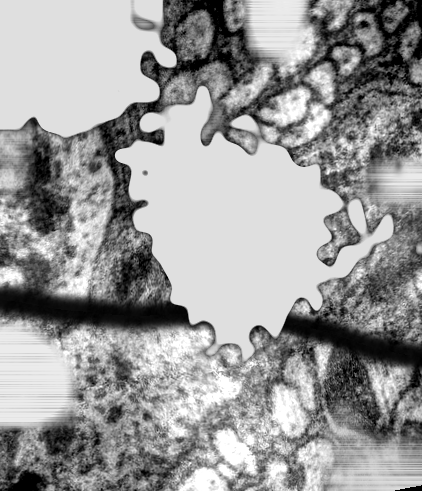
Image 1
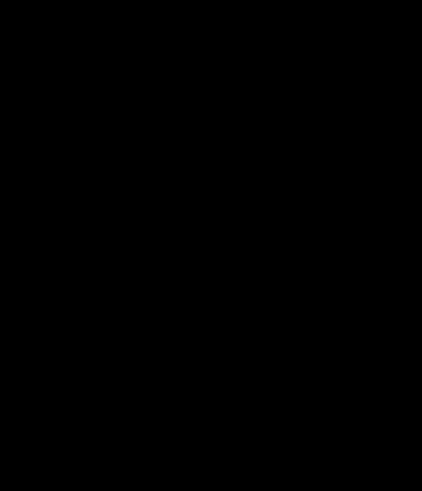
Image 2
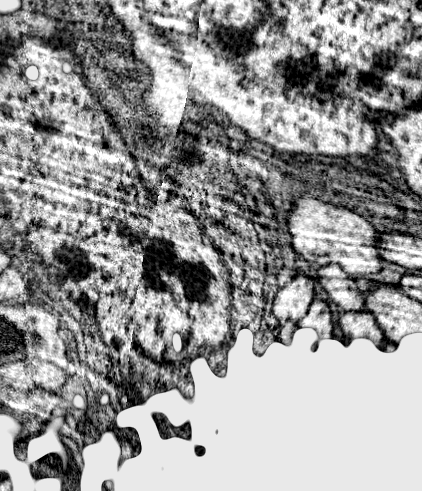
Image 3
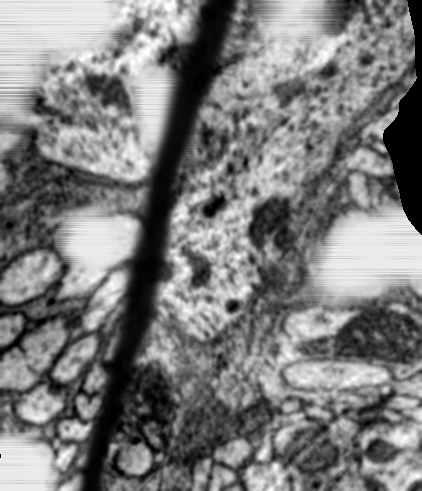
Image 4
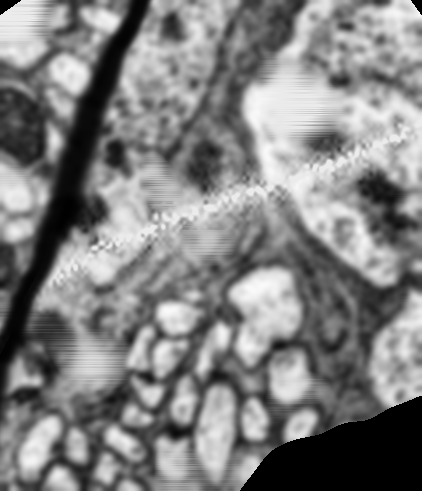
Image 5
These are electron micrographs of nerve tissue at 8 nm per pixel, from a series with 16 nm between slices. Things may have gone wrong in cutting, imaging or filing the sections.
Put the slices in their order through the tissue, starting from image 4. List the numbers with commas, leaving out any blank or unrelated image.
4, 5, 3, 1

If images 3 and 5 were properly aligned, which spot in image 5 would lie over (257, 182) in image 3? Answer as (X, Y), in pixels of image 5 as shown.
(260, 229)

